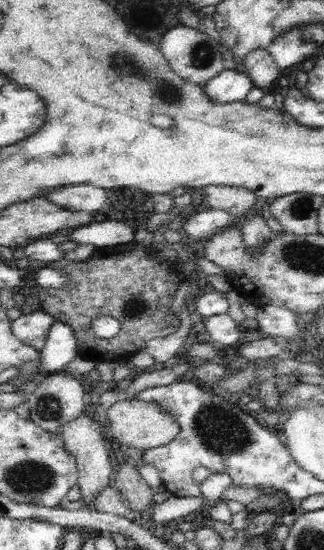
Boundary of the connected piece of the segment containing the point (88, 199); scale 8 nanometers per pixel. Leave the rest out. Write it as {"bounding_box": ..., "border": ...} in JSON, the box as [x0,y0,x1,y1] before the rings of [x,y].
{"bounding_box":[44,184,108,212],"border":[[[78,184],[60,188],[58,191],[48,192],[44,197],[60,207],[78,212],[97,212],[108,204],[107,190],[90,184]]]}

